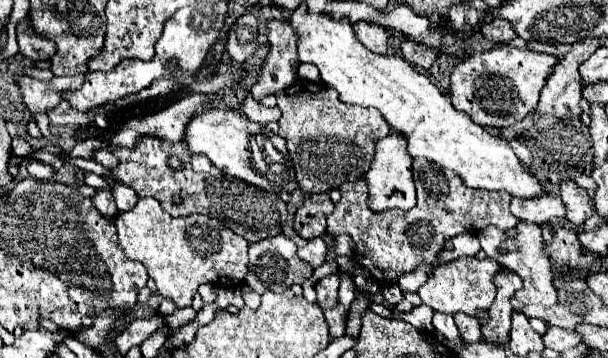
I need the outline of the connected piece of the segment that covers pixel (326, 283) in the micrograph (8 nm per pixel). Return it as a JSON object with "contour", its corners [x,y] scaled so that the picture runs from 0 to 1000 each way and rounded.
{"contour":[[[554,760],[535,771],[528,782],[528,793],[518,804],[521,816],[521,849],[538,866],[538,860],[548,860],[554,849]]]}

